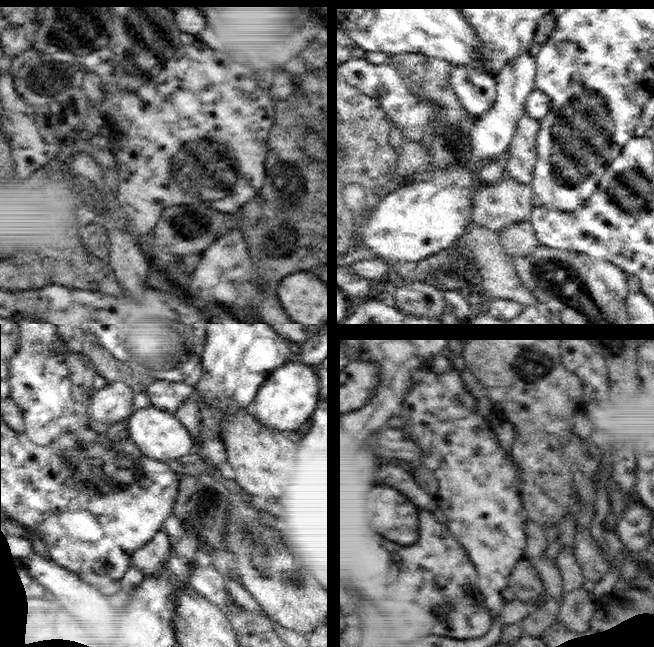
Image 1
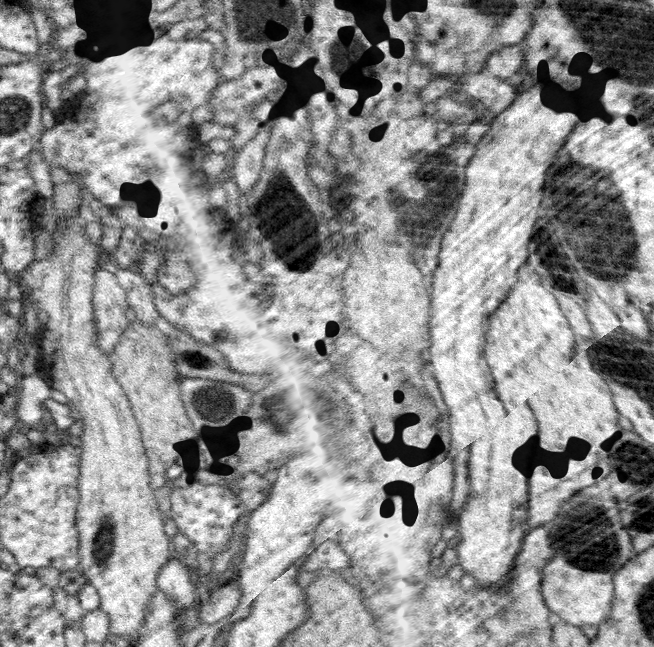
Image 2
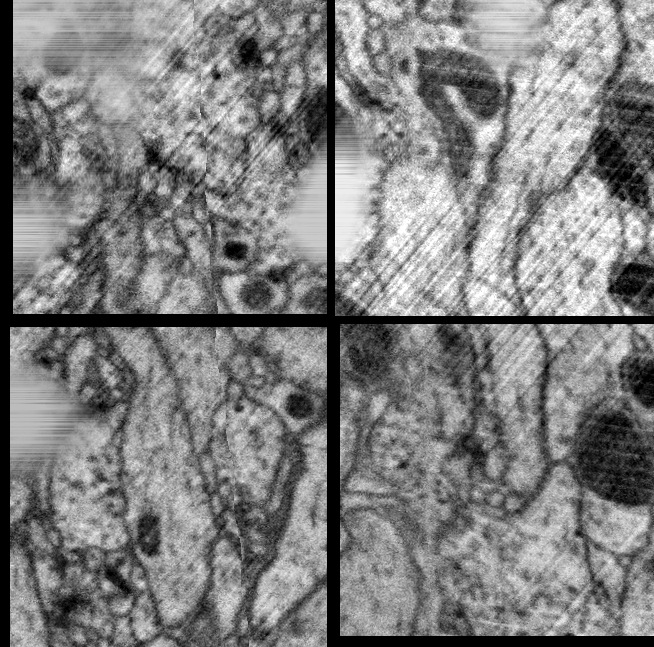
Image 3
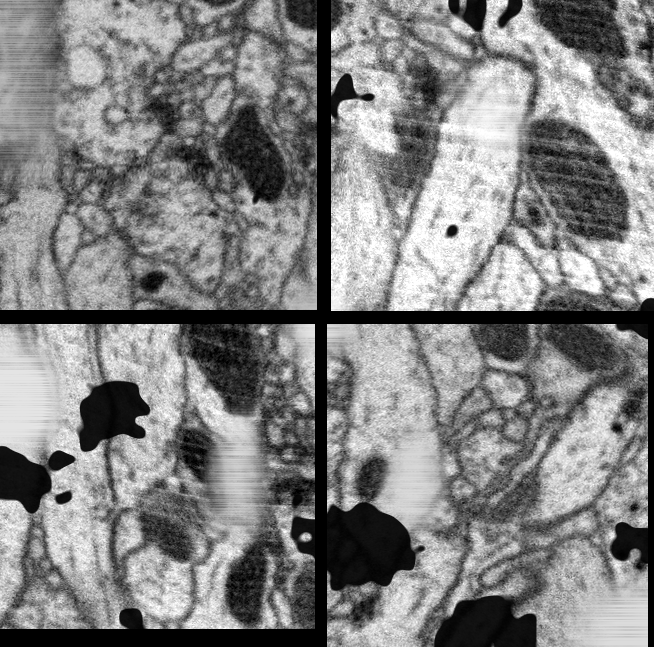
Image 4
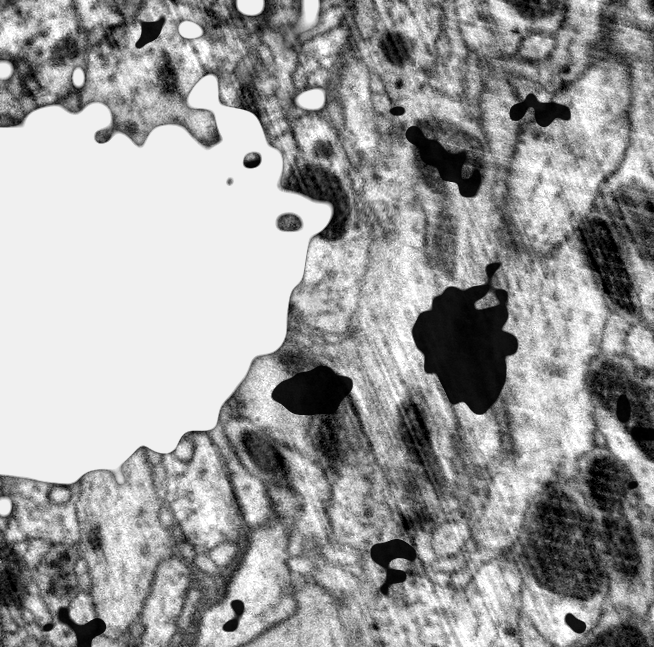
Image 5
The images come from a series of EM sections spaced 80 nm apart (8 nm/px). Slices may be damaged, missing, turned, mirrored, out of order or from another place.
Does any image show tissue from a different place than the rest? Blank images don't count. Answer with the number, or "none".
1

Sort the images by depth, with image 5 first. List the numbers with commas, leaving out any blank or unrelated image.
5, 3, 2, 4

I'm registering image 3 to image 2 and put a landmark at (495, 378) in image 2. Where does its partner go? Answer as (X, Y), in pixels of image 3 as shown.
(524, 296)

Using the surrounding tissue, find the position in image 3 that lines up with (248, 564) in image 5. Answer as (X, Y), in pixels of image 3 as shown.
(302, 520)

